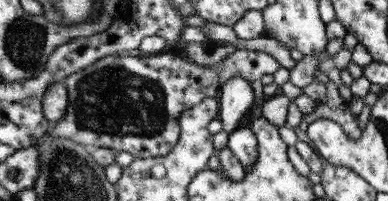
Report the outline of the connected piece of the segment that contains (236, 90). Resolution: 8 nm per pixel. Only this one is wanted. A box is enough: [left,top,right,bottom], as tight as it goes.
[220,76,254,134]

